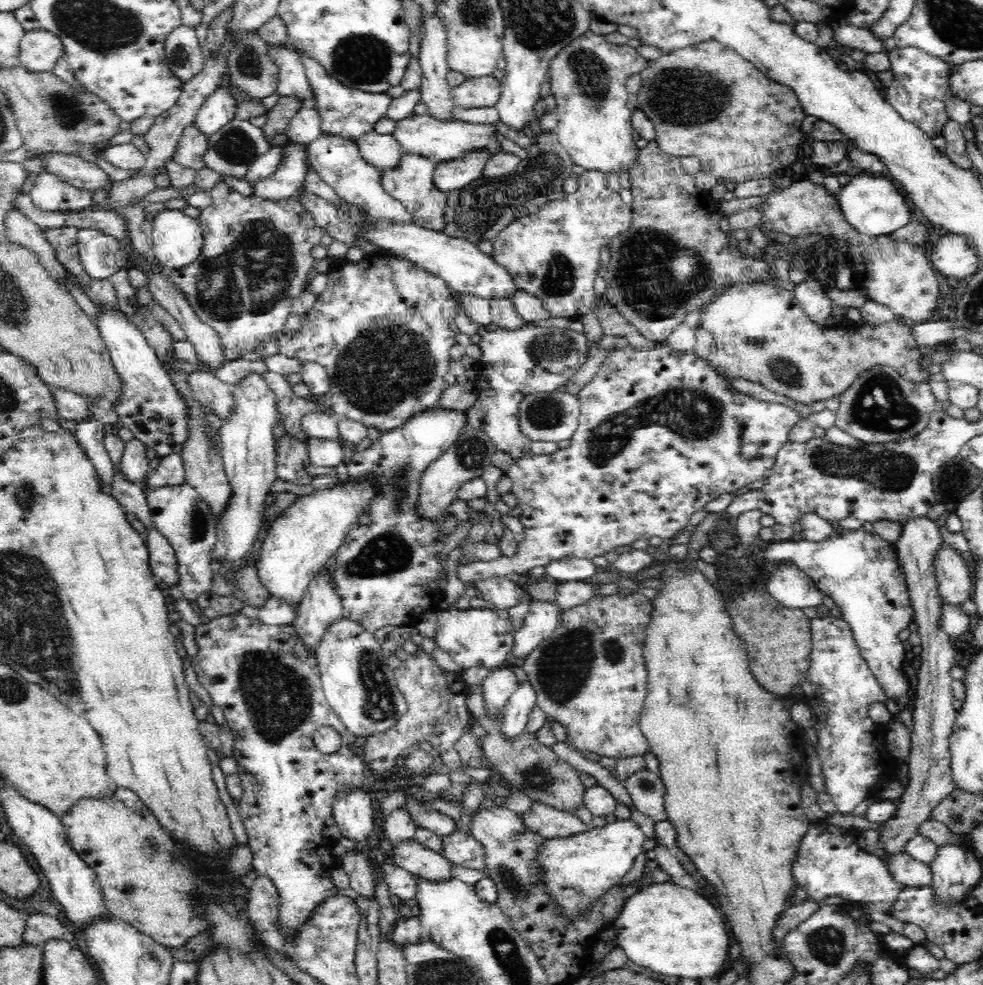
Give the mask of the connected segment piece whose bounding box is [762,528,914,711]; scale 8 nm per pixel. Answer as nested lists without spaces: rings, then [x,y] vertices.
[[[861,528],[846,532],[844,536],[834,532],[828,539],[821,542],[776,542],[776,544],[770,544],[762,552],[762,558],[766,558],[770,564],[771,562],[796,564],[796,568],[812,578],[817,590],[826,596],[832,596],[834,603],[840,607],[842,619],[848,623],[848,628],[852,629],[852,636],[856,639],[861,655],[868,663],[872,676],[876,682],[879,682],[880,688],[886,693],[887,698],[894,700],[899,706],[899,710],[902,711],[904,706],[910,704],[912,686],[910,686],[910,679],[908,679],[906,671],[902,669],[906,651],[898,634],[902,629],[907,628],[910,622],[913,622],[914,611],[909,602],[908,585],[897,558],[897,550],[891,545],[878,534],[866,534]]]

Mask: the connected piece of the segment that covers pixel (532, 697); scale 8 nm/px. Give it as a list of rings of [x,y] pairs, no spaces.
[[[528,681],[518,684],[503,710],[501,734],[516,739],[527,731],[528,716],[536,702],[536,691]]]

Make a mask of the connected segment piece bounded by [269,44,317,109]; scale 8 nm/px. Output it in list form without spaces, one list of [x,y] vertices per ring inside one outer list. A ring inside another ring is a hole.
[[[269,44],[269,58],[278,67],[278,84],[275,93],[280,97],[297,96],[298,100],[302,100],[303,106],[312,106],[316,109],[312,87],[308,82],[300,54],[294,50],[272,47]]]

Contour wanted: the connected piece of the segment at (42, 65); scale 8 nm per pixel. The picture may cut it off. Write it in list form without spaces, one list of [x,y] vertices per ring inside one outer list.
[[[43,29],[25,32],[20,42],[21,66],[35,73],[50,72],[64,54],[62,40]]]

